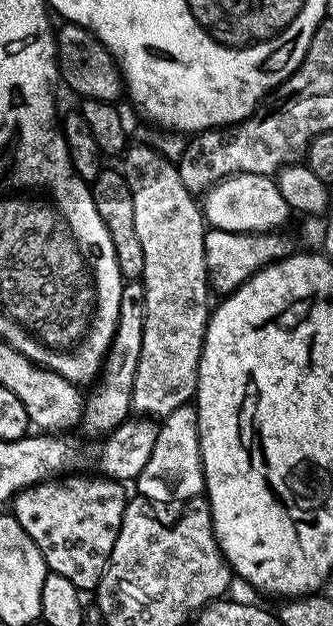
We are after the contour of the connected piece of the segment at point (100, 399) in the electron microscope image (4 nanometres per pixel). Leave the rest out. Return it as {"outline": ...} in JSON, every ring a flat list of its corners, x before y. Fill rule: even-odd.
{"outline":[[143,280,125,281,122,287,122,303,118,315,116,339,108,350,108,356,102,366,102,372,95,386,96,393,88,393,84,402,82,429,88,433,107,435,117,429,124,421,129,420,132,408,132,388,134,371,138,367,138,355,144,330,144,300,146,291],[100,385,100,386,99,386]]}

